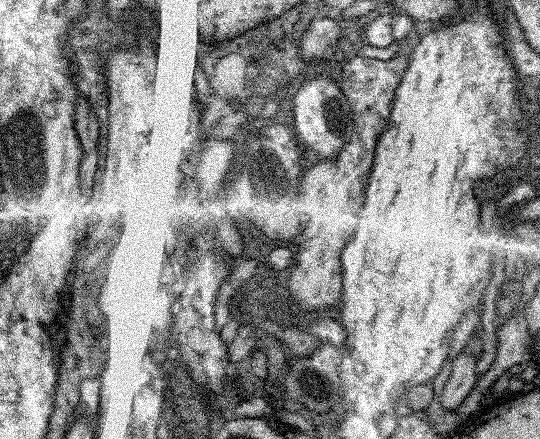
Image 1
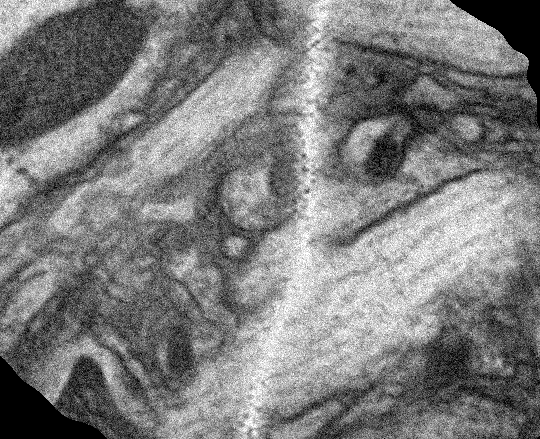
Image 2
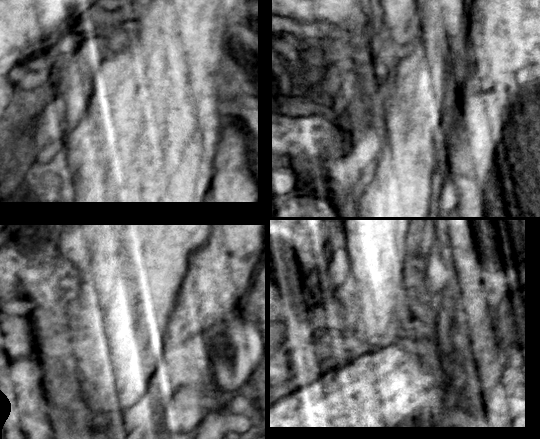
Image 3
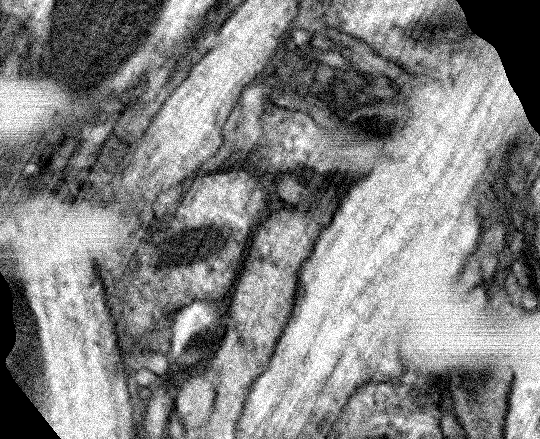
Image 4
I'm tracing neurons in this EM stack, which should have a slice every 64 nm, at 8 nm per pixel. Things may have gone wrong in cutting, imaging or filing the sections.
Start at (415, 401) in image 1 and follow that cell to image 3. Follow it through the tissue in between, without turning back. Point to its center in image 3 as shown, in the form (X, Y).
(116, 39)

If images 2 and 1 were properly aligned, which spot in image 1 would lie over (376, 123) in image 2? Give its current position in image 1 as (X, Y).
(307, 88)

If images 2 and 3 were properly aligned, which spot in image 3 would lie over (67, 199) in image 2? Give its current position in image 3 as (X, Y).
(439, 100)

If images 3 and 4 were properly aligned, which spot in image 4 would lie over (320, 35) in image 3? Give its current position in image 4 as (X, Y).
(364, 57)

